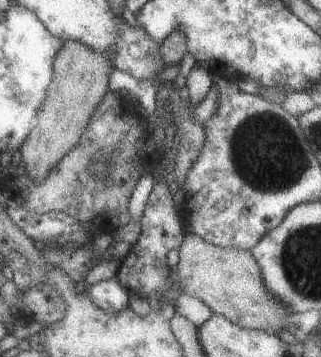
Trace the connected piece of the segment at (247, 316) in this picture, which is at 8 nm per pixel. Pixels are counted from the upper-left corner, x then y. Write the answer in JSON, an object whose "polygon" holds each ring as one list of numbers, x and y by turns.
{"polygon":[[189,232,184,234,177,251,176,275,180,291,185,295,200,299,214,314,223,316,240,328,261,330,268,334,280,329,295,333,296,328,289,324,283,325,283,318,291,313,267,293,249,250,214,246]]}

